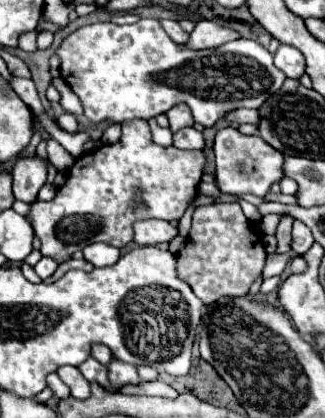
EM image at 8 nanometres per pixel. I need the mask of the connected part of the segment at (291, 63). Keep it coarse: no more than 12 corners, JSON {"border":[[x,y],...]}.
{"border":[[281,44],[275,66],[287,78],[305,74],[305,60],[297,48]]}

